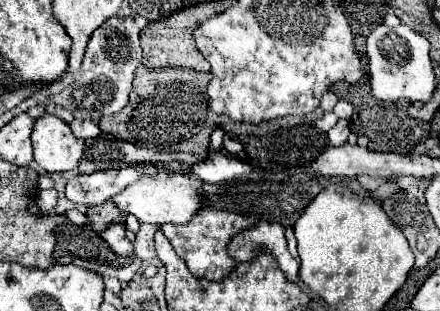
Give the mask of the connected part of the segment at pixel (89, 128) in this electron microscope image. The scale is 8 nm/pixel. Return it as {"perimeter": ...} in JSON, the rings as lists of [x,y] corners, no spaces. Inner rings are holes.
{"perimeter":[[[75,118],[69,126],[71,126],[71,130],[73,130],[73,134],[77,138],[93,138],[93,136],[97,136],[101,132],[97,124],[85,122],[85,120],[79,120],[79,118]]]}

